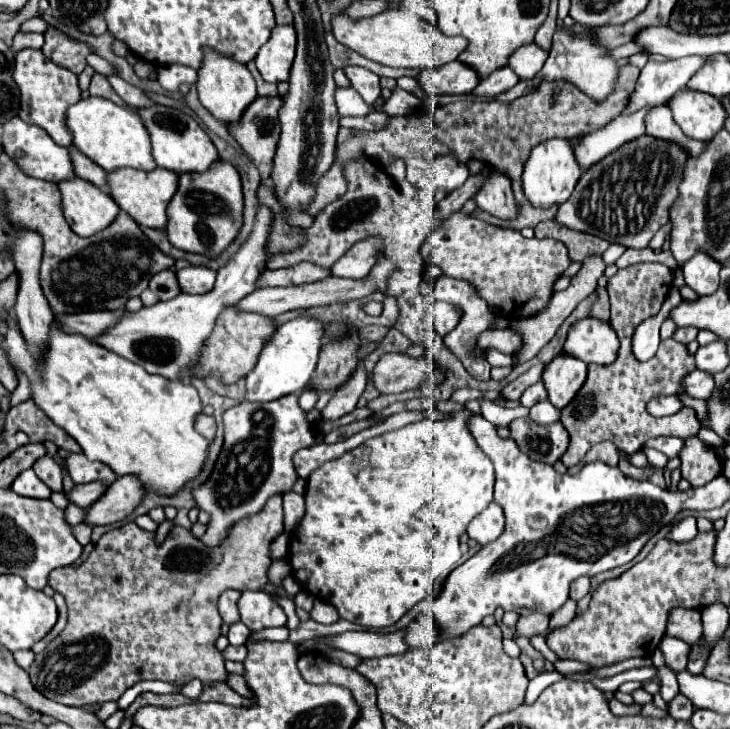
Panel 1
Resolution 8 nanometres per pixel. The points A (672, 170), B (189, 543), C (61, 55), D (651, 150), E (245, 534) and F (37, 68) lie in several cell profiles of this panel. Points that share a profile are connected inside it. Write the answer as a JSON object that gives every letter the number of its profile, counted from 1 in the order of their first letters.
{"A":1,"B":2,"C":3,"D":1,"E":2,"F":4}

